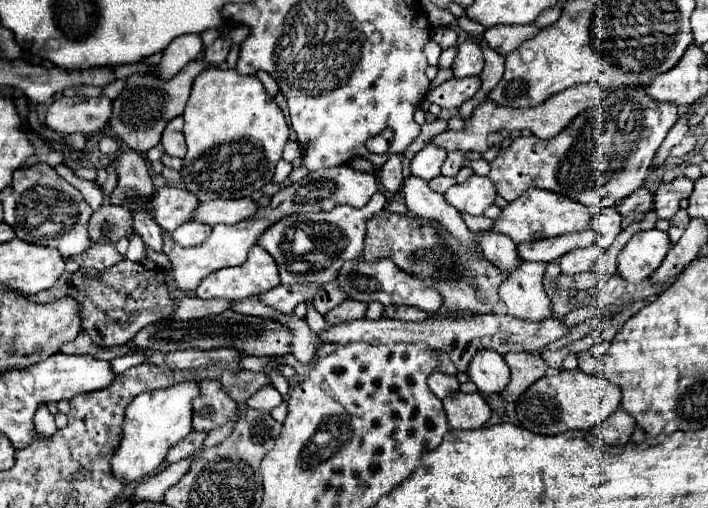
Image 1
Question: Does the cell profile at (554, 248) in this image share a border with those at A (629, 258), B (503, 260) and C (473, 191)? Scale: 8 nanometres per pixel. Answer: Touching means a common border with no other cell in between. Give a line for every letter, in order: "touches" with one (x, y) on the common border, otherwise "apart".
A: apart
B: touches (518, 253)
C: apart

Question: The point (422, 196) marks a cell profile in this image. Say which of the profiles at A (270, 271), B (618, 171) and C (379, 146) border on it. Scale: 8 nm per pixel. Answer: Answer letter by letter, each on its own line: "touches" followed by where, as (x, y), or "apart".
A: apart
B: apart
C: apart

